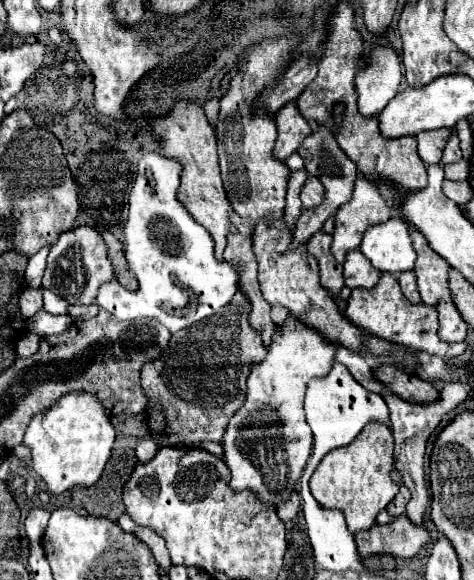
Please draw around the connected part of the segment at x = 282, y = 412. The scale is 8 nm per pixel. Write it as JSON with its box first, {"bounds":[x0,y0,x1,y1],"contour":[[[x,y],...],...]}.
{"bounds":[222,315,334,507],"contour":[[[288,315],[282,327],[276,329],[266,359],[252,367],[248,375],[248,397],[242,409],[230,419],[222,441],[224,461],[232,471],[232,491],[252,491],[260,503],[274,507],[292,495],[312,449],[312,431],[302,409],[304,393],[312,377],[324,377],[328,373],[332,359],[334,345],[294,315]]]}

